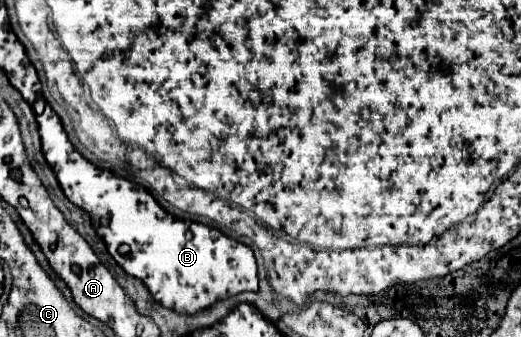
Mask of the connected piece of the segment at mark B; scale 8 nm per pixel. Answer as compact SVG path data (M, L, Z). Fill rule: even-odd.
M45 106L45 112L41 112L37 116L37 122L39 122L43 154L45 154L47 162L51 164L65 196L75 206L83 208L91 216L93 228L107 244L107 250L115 258L115 262L127 274L139 278L161 306L175 310L179 314L195 314L199 310L213 306L219 298L235 296L235 294L247 292L247 290L257 292L257 264L255 264L253 250L249 246L227 238L217 228L211 228L211 226L205 226L199 222L191 222L191 220L179 220L179 218L167 214L143 186L129 182L129 180L113 174L111 170L93 166L67 140L63 124L61 124L59 116L51 110L51 106Z

